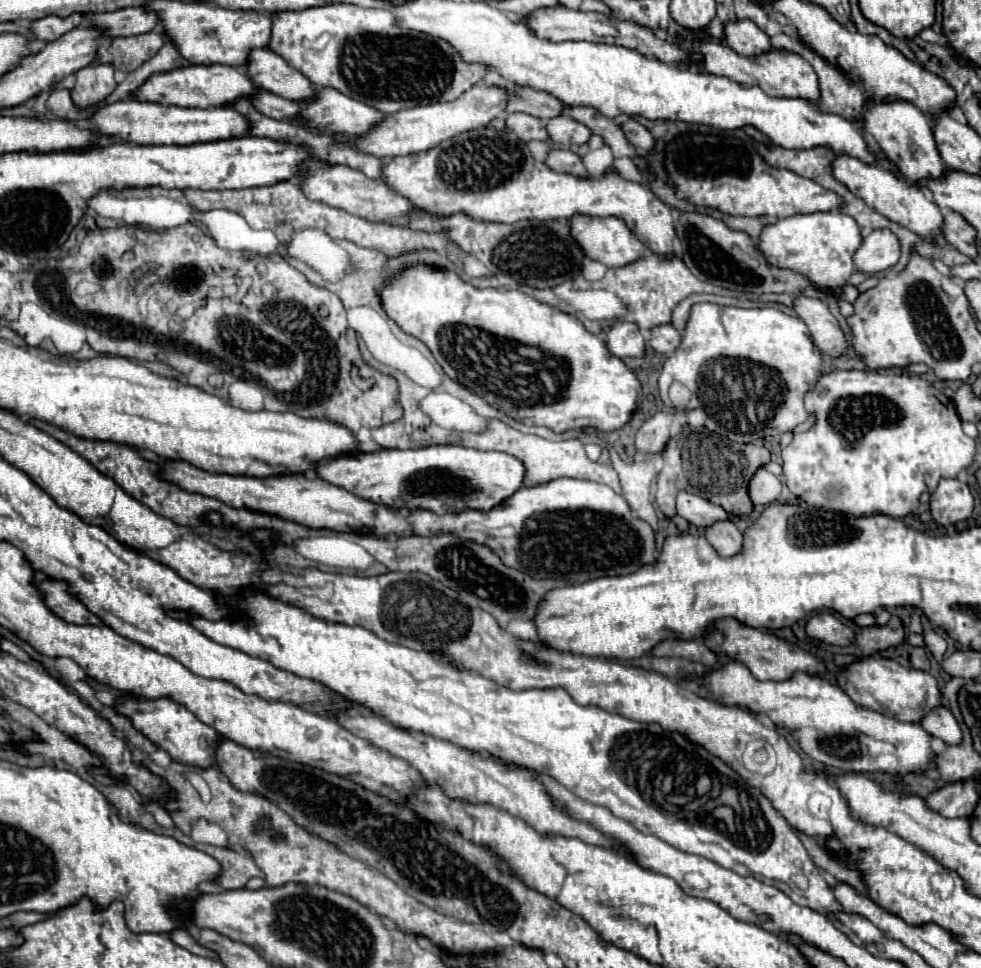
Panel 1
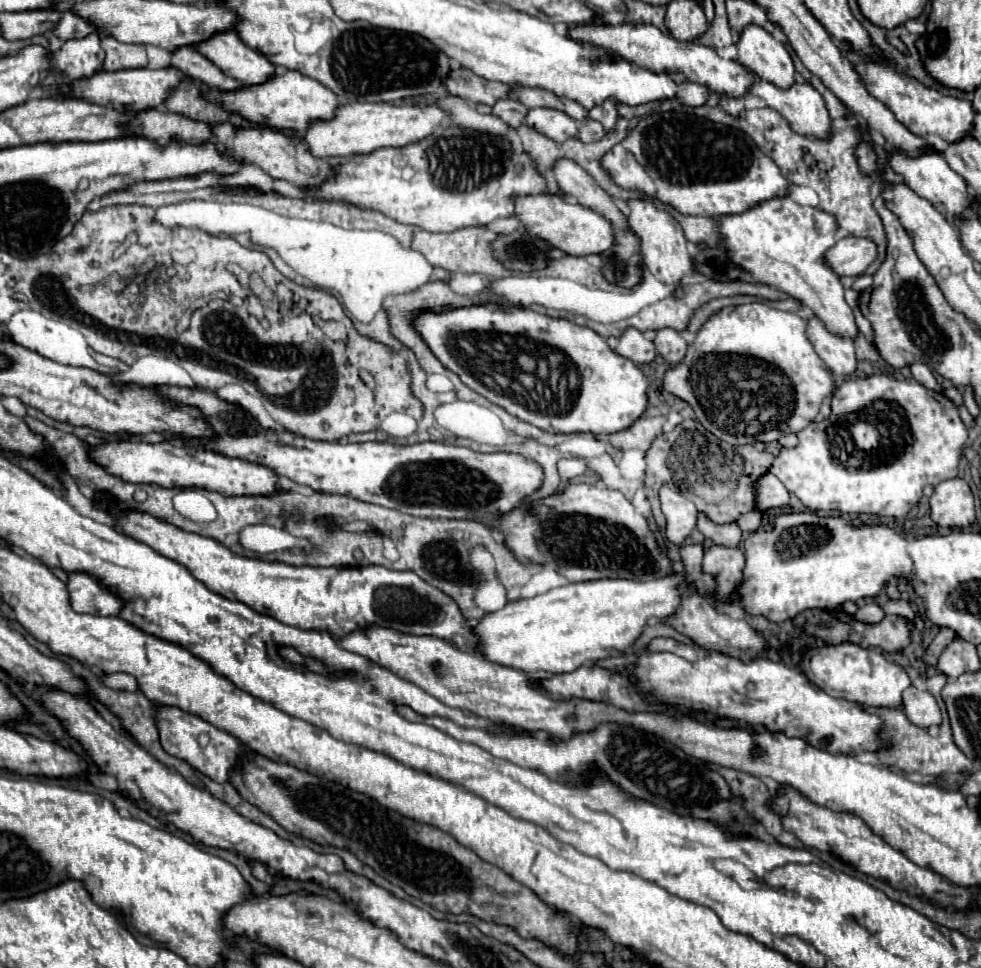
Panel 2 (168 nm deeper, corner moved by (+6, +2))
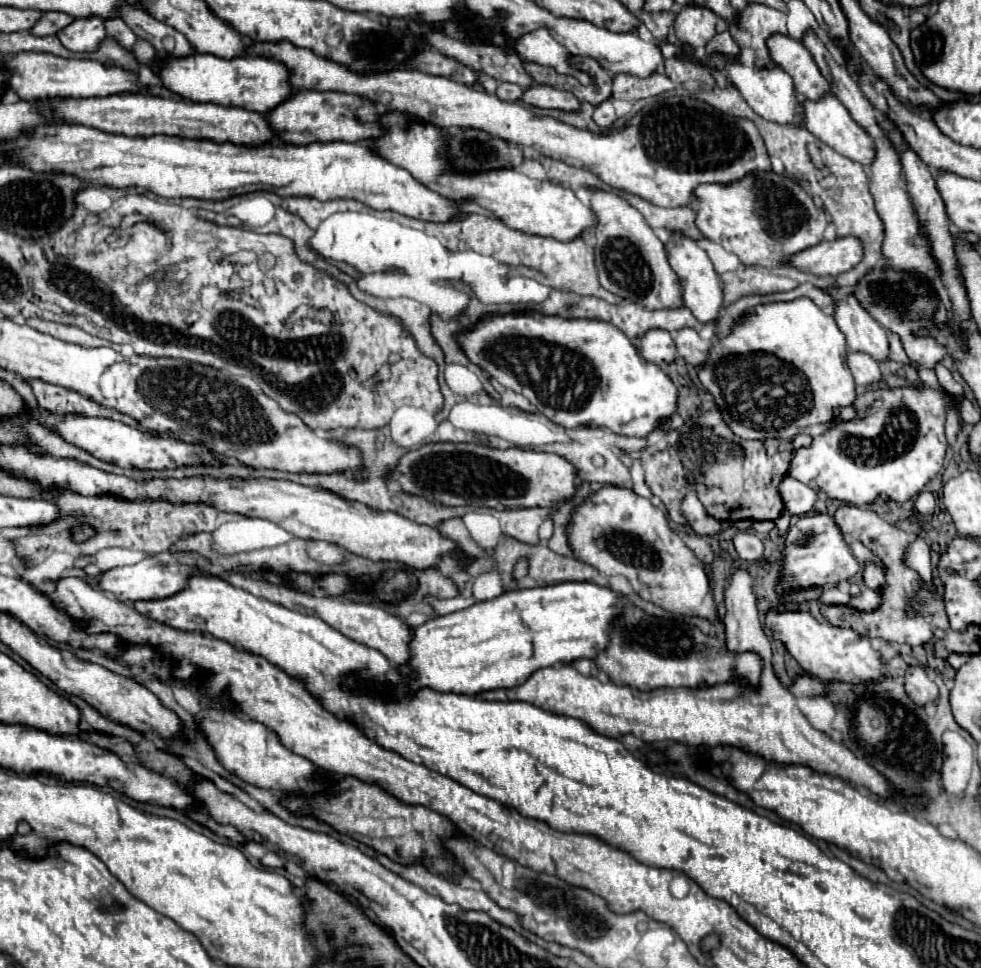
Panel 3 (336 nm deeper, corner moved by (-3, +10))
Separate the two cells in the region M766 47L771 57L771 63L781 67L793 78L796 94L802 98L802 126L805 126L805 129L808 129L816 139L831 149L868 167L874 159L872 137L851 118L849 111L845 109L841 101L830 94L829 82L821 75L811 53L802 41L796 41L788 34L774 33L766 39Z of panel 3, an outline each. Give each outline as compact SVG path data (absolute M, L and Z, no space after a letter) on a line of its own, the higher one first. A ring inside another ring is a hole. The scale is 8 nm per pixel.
M774 33L766 39L766 47L771 63L793 78L798 96L816 101L825 93L830 93L829 82L821 75L802 41L796 41L788 34Z
M825 93L824 96L819 97L816 101L802 98L801 101L803 109L802 126L808 129L816 139L825 143L825 145L831 147L835 151L861 163L865 167L871 164L874 159L874 144L872 137L856 123L849 111L845 109L841 101L837 100L837 97L830 93Z

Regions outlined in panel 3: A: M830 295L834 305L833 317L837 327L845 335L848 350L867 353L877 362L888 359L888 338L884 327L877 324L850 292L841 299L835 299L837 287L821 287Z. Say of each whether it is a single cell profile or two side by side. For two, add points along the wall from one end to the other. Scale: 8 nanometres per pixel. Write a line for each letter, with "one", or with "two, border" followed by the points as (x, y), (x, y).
A: one

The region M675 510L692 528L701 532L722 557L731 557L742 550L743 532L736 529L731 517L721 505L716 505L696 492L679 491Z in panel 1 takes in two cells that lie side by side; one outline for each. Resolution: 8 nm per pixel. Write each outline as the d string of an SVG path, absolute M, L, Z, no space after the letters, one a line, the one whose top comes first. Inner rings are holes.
M679 491L675 499L675 510L680 517L686 519L692 528L698 527L696 531L702 532L704 528L709 527L718 520L731 518L730 514L705 496L700 496L696 492Z
M734 517L718 520L701 532L722 557L731 557L742 550L743 532L736 529Z

